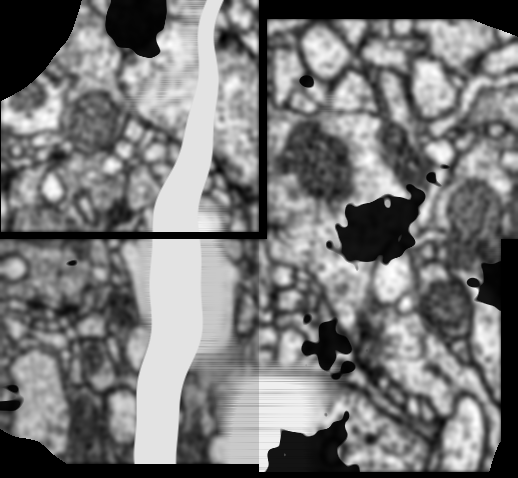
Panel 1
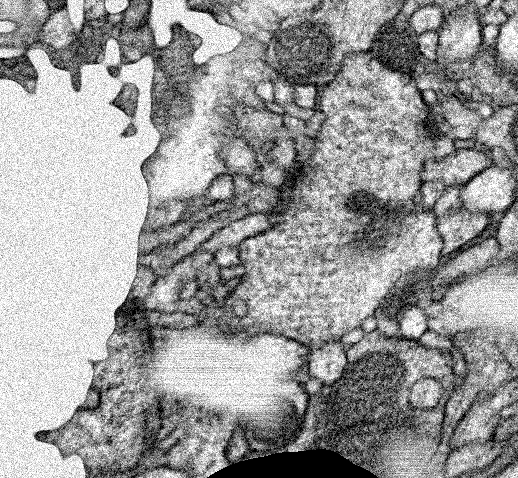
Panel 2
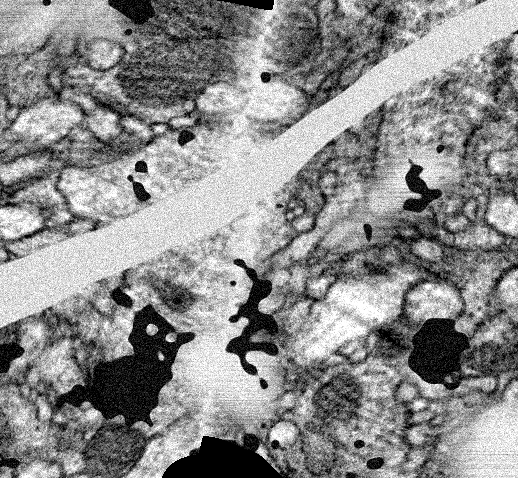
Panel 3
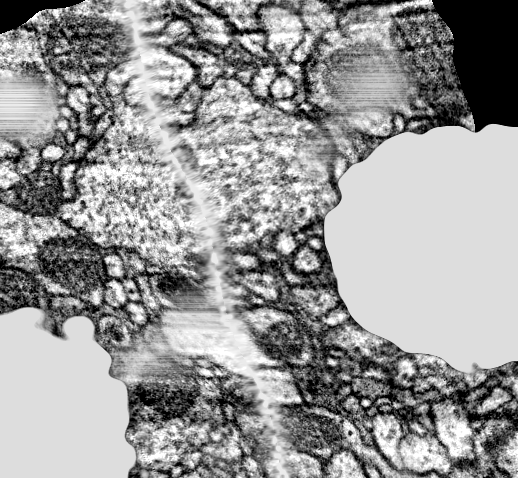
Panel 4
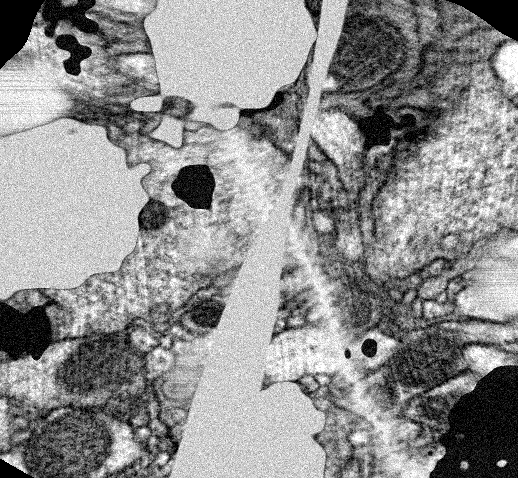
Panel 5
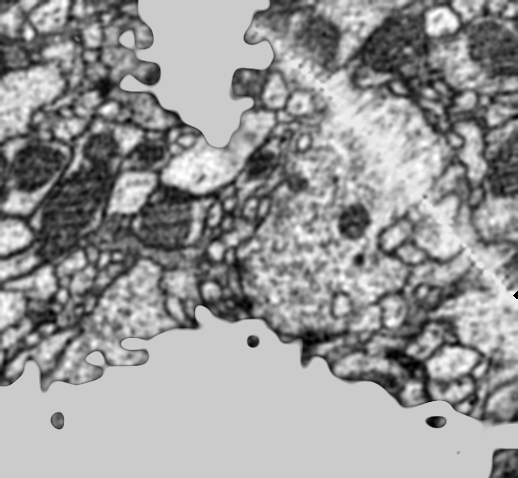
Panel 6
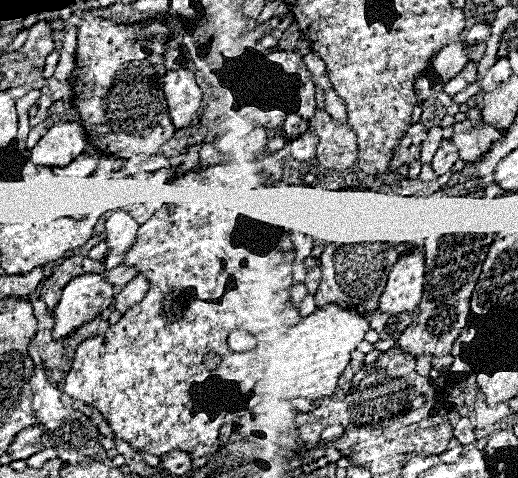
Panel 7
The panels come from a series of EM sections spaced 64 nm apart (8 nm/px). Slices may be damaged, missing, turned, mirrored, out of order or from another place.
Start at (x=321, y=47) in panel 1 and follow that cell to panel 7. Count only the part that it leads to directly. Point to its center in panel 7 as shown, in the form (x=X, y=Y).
(x=86, y=296)

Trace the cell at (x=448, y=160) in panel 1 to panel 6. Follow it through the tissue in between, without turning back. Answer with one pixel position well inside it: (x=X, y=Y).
(x=395, y=309)

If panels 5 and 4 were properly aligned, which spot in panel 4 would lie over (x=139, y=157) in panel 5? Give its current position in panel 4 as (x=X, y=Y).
(x=222, y=106)

